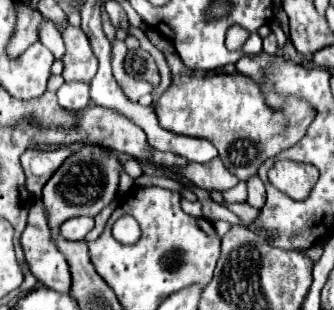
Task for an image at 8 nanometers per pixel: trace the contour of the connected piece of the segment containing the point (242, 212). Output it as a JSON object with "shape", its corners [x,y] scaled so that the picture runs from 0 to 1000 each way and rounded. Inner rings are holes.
{"shape":[[[719,652],[719,658],[677,658],[677,671],[683,671],[689,684],[701,684],[725,716],[754,716],[760,697],[772,697],[772,677],[754,671],[754,665],[743,665],[737,652]]]}

